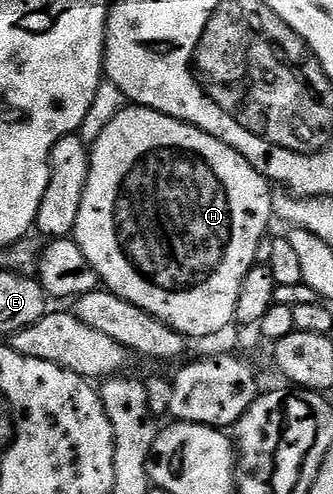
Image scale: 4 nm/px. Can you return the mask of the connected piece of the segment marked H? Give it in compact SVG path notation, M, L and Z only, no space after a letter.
M127 105L125 110L100 132L100 136L89 147L90 171L88 184L84 188L84 196L80 202L80 216L76 218L74 242L84 252L88 264L98 273L98 281L105 289L116 296L128 300L128 304L136 304L136 308L144 308L152 316L156 316L164 324L168 324L176 332L180 332L187 340L194 338L210 338L218 334L226 325L234 322L236 312L236 296L240 296L240 284L244 276L256 265L254 258L258 254L258 245L272 223L271 183L244 156L240 156L228 144L216 140L216 136L206 134L200 128L189 126L186 122L176 120L167 114L150 110L146 106Z

